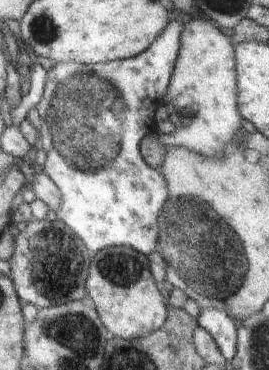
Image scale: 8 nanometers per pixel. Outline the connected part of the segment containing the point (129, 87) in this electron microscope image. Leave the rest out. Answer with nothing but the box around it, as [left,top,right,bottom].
[37,16,183,255]

